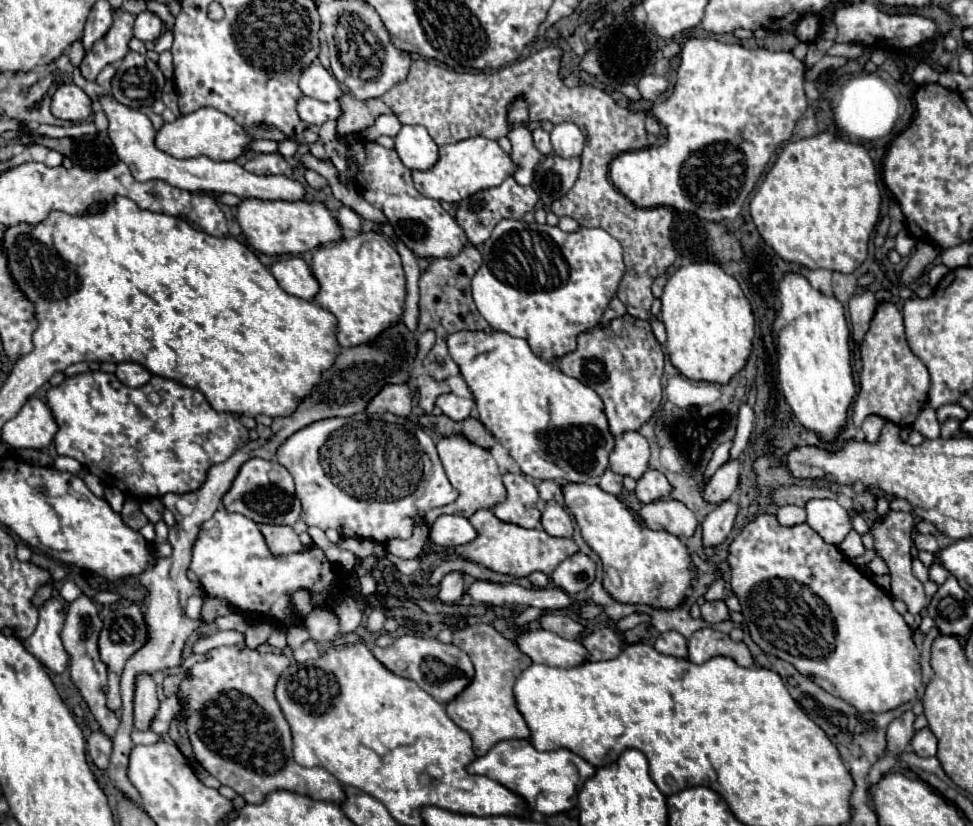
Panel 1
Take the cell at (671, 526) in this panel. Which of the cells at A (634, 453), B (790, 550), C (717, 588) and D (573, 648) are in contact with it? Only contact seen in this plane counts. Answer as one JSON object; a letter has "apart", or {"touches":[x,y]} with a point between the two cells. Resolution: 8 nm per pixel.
{"A":"apart","B":"apart","C":"apart","D":"apart"}

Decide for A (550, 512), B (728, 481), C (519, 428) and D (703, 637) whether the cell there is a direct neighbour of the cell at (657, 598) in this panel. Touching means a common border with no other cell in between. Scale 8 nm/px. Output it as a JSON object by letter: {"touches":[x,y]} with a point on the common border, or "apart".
{"A":{"touches":[571,517]},"B":"apart","C":{"touches":[576,482]},"D":"apart"}

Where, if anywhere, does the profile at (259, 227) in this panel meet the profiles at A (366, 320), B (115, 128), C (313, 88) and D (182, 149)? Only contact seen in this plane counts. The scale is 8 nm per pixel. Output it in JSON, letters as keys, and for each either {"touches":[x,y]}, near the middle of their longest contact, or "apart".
{"A":{"touches":[329,242]},"B":{"touches":[273,200]},"C":"apart","D":"apart"}

